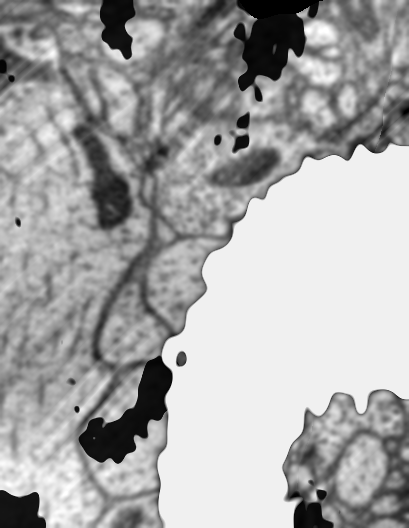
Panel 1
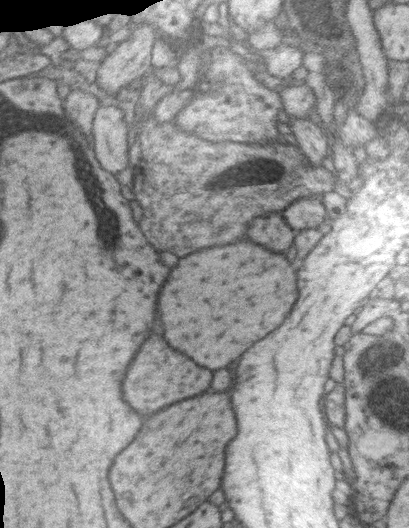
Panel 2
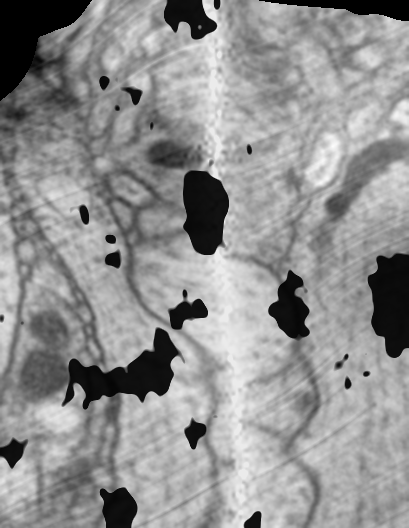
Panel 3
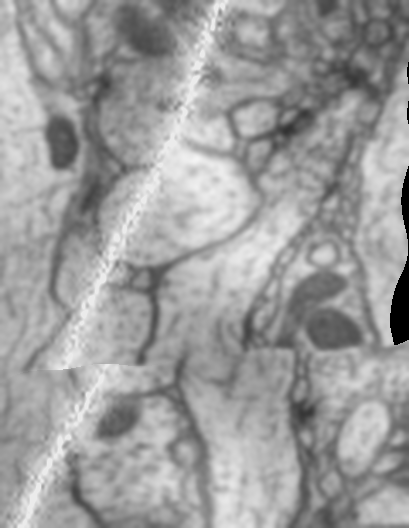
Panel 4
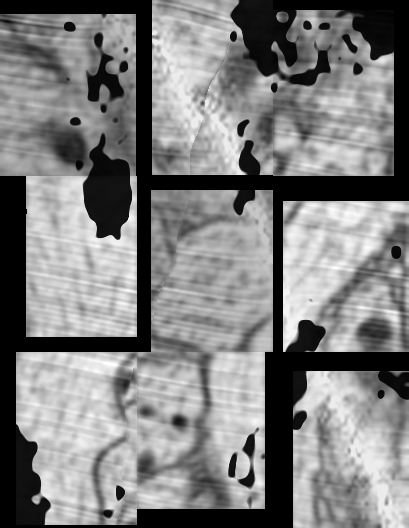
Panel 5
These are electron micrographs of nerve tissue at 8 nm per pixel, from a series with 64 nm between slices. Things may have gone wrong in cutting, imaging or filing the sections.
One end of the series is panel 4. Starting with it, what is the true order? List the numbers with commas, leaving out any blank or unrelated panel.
4, 1, 2, 3, 5

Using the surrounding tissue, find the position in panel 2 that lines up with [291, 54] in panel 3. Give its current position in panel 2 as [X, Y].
[161, 27]

